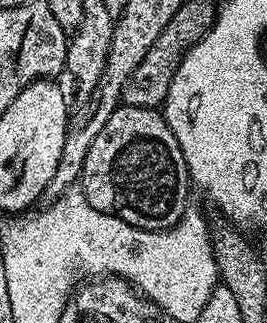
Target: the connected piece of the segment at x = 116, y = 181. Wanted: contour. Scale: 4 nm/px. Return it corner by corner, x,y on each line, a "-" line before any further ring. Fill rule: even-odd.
130,104
118,106
111,118
107,118
107,126
103,126
99,134
95,134
95,142
91,142
91,150
87,150
87,162
83,162
79,177
79,190
85,195
85,200
95,206
95,210
117,216
131,226
156,232
174,228
184,218
189,188
191,192
183,150
175,134
167,126
164,115
155,108
140,108

